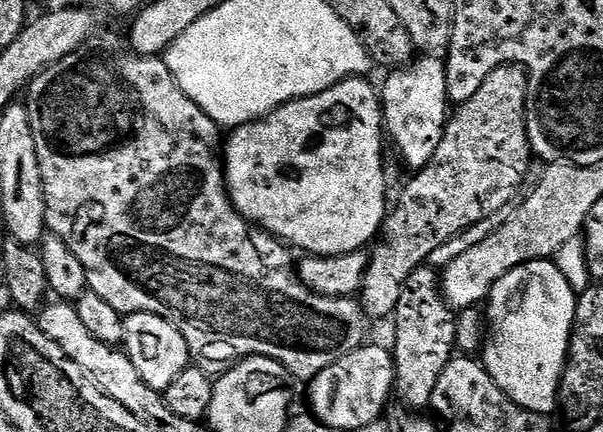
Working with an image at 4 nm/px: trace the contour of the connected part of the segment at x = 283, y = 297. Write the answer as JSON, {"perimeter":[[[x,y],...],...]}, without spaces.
{"perimeter":[[[102,31],[86,39],[77,51],[72,52],[68,57],[64,57],[60,61],[56,61],[52,66],[46,67],[39,73],[33,81],[28,84],[28,90],[24,95],[24,102],[28,109],[28,121],[32,121],[32,137],[36,137],[36,157],[40,157],[40,177],[44,181],[44,201],[46,202],[46,225],[49,234],[60,237],[60,241],[64,241],[64,245],[68,245],[68,249],[72,249],[72,253],[76,253],[76,261],[80,261],[80,265],[84,265],[84,273],[86,274],[86,286],[91,291],[95,291],[100,297],[104,297],[104,301],[108,301],[108,305],[112,305],[112,309],[116,309],[118,314],[125,317],[135,315],[136,313],[152,313],[167,319],[170,324],[184,337],[184,341],[188,345],[191,356],[195,360],[206,363],[226,363],[222,365],[230,365],[239,359],[247,359],[253,355],[263,355],[269,359],[280,361],[280,365],[284,365],[294,374],[295,380],[309,381],[315,379],[324,369],[328,369],[336,361],[340,361],[340,357],[344,357],[348,353],[352,353],[358,347],[363,346],[367,342],[366,330],[372,326],[371,320],[366,314],[366,310],[362,308],[361,302],[357,298],[337,299],[336,297],[326,297],[320,293],[316,293],[312,289],[308,289],[308,285],[304,285],[298,280],[296,274],[295,256],[290,256],[287,244],[278,239],[269,232],[263,231],[256,223],[248,222],[248,220],[237,210],[235,203],[231,199],[227,190],[226,172],[224,170],[223,160],[214,150],[221,148],[224,143],[224,135],[220,130],[220,125],[212,117],[208,117],[208,113],[204,109],[200,109],[200,105],[196,105],[196,101],[192,101],[192,97],[188,97],[188,93],[184,93],[184,89],[180,89],[180,85],[176,81],[176,77],[172,77],[172,73],[168,69],[165,58],[155,57],[153,55],[135,55],[127,50],[128,43],[125,38],[122,39],[114,31]]]}

